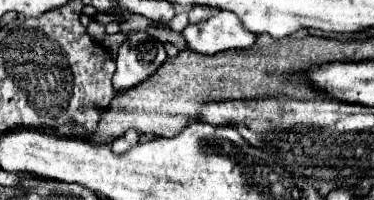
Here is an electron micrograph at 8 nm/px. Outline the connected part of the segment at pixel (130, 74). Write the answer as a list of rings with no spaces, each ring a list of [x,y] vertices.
[[[136,33],[128,37],[116,57],[116,73],[112,77],[112,85],[116,93],[128,91],[142,81],[146,81],[154,71],[166,61],[166,51],[160,41],[150,37],[148,33]]]

